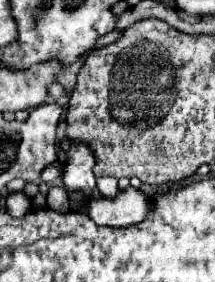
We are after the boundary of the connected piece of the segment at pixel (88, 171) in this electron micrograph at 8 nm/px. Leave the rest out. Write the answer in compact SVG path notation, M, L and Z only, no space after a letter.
M74 142L68 150L68 160L62 168L62 180L68 192L80 192L82 200L78 202L78 212L88 212L88 202L96 190L94 176L96 158L84 142Z

